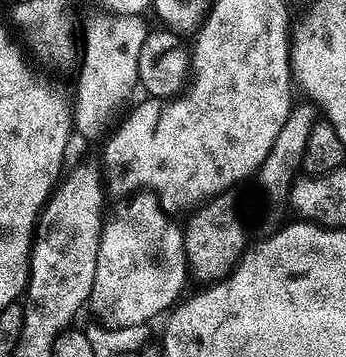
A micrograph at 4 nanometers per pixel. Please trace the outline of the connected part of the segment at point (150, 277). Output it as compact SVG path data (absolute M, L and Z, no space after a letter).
M136 193L124 203L127 204L112 219L110 216L104 222L97 249L97 273L93 277L89 300L89 311L105 327L141 327L150 324L154 315L162 316L176 306L177 300L184 294L183 286L189 283L183 249L183 227L171 220L174 218L163 210L154 193Z

